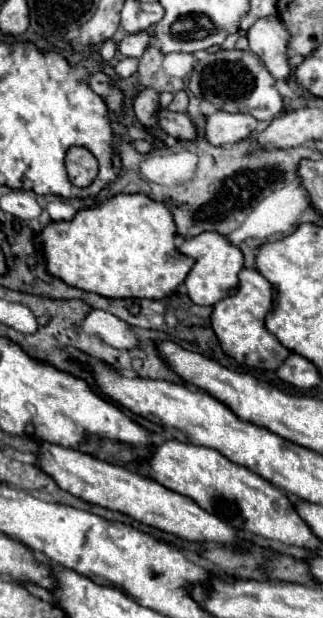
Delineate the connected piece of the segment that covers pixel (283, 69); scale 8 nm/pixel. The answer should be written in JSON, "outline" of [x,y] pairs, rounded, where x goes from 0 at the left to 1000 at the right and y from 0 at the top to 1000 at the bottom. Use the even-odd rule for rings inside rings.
{"outline":[[[858,26],[796,32],[789,42],[765,52],[765,61],[771,61],[771,81],[820,100],[827,113],[858,129],[907,126],[889,94],[895,52],[882,49],[876,36]]]}

